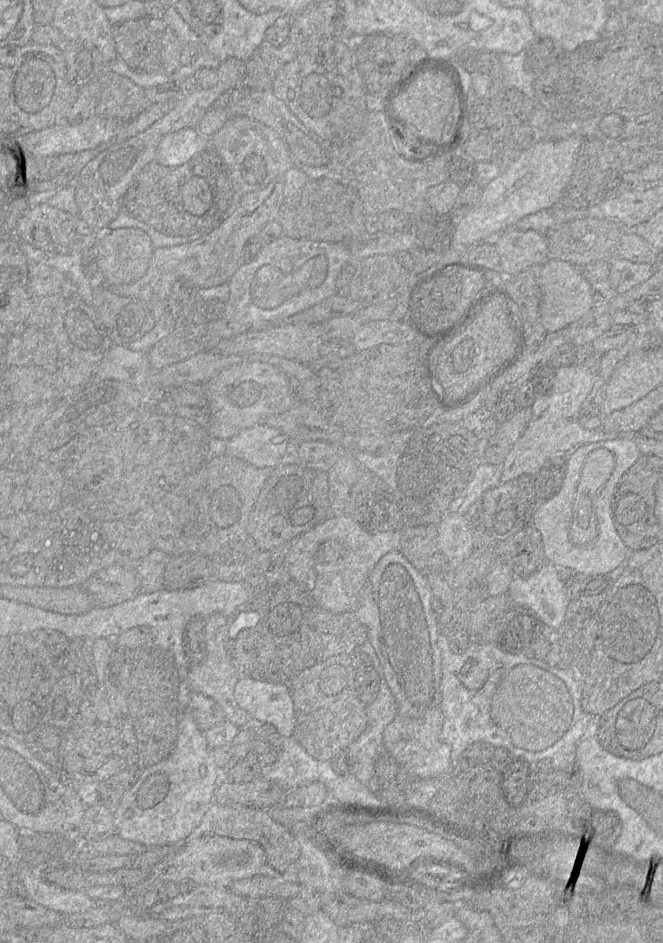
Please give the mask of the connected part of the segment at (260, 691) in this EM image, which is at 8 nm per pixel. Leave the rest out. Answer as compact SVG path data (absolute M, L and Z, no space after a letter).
M242 676L234 696L239 706L252 718L252 723L273 725L282 737L293 735L294 704L288 683L265 682Z

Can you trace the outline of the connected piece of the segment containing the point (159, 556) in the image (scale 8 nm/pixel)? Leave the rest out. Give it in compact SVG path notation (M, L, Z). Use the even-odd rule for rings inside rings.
M154 549L135 569L142 593L151 593L164 588L164 571L172 556Z

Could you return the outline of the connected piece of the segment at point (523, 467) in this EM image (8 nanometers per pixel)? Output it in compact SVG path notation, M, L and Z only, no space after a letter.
M575 364L557 369L553 386L547 394L537 397L524 434L501 465L502 482L509 482L523 475L534 476L549 459L557 455L569 455L580 445L620 438L619 433L602 429L588 430L579 423L581 407L592 391L596 375L595 371Z

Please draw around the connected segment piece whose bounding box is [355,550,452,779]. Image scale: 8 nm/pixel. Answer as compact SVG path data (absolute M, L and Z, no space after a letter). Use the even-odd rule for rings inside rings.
M395 550L384 555L369 574L360 592L358 608L355 611L359 621L367 629L368 640L380 659L386 682L397 704L395 718L383 732L384 747L417 779L447 775L452 768L451 747L441 738L442 659L438 646L441 631L438 619L431 610L432 598L433 594L425 575L414 568L399 550Z

